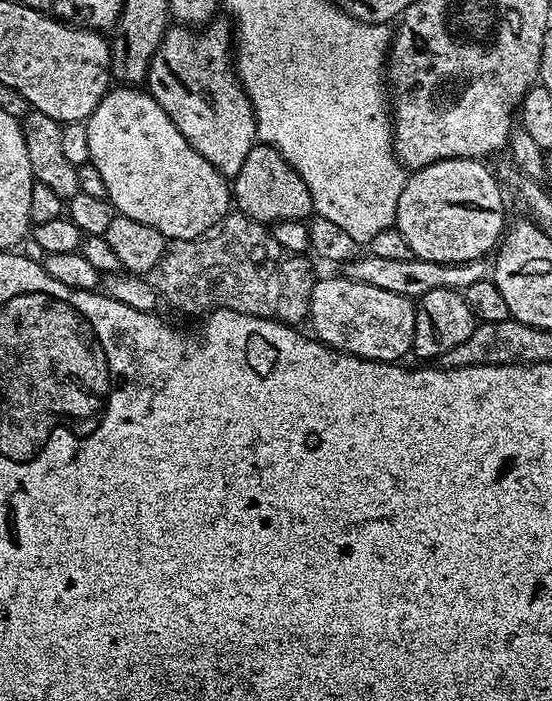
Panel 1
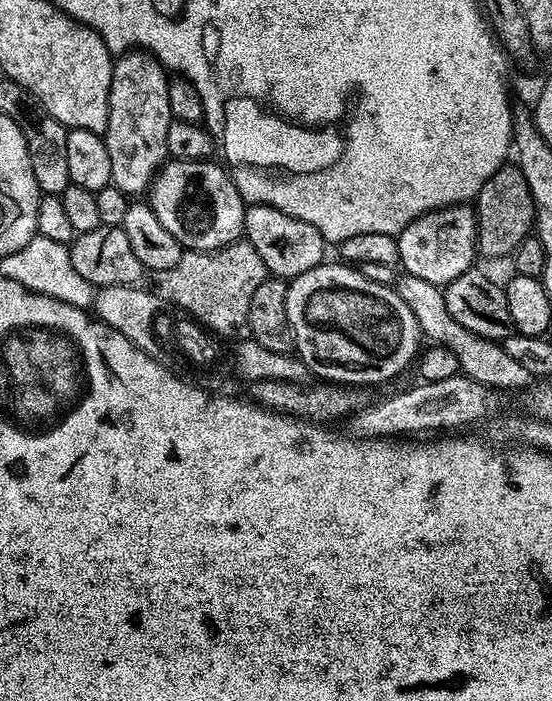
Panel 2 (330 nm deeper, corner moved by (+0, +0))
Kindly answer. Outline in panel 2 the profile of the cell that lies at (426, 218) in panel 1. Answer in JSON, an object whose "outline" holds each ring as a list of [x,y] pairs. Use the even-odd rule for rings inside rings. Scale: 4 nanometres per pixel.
{"outline":[[[467,203],[423,212],[417,220],[410,222],[410,226],[400,231],[399,267],[414,278],[426,278],[426,282],[446,286],[473,267],[478,256],[476,229],[476,213]]]}

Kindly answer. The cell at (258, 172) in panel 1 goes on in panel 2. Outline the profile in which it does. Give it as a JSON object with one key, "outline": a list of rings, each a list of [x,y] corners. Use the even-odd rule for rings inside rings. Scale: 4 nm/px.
{"outline":[[[248,204],[244,209],[244,236],[258,250],[262,262],[268,267],[269,273],[281,278],[291,278],[306,274],[306,270],[317,268],[325,263],[324,235],[310,222],[302,222],[302,218],[294,218],[290,214],[282,214],[282,210],[274,210],[274,206],[265,204]]]}

